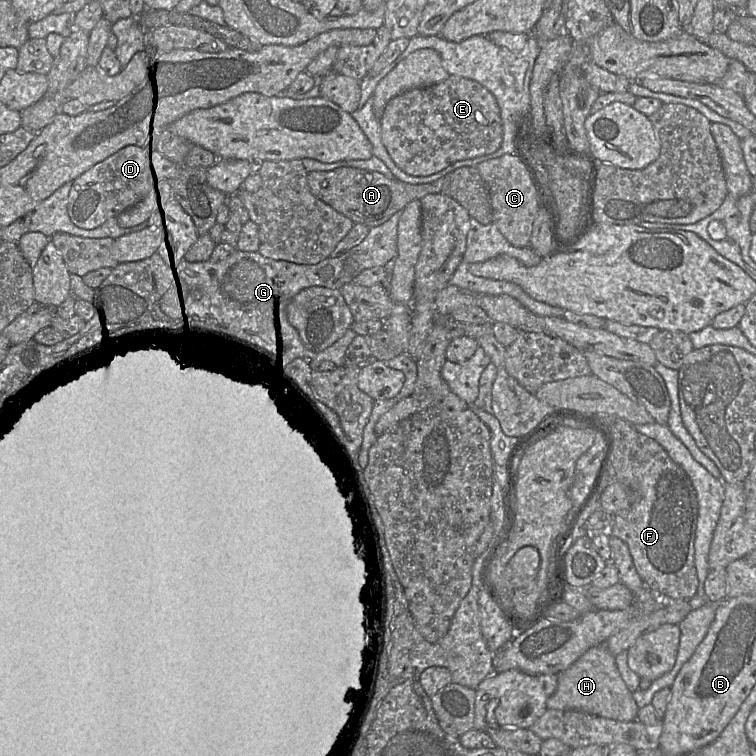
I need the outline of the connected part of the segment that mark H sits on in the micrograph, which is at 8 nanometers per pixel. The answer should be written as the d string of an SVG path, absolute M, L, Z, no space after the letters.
M605 644L587 650L568 669L558 675L558 685L547 700L547 709L579 710L621 722L636 720L639 707L615 662L615 656Z

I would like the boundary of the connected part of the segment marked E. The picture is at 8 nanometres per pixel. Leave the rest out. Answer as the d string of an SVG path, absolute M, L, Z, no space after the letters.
M454 75L435 85L395 96L386 104L380 124L388 155L400 170L411 176L430 176L457 161L492 154L503 140L500 108L494 95L477 81Z

